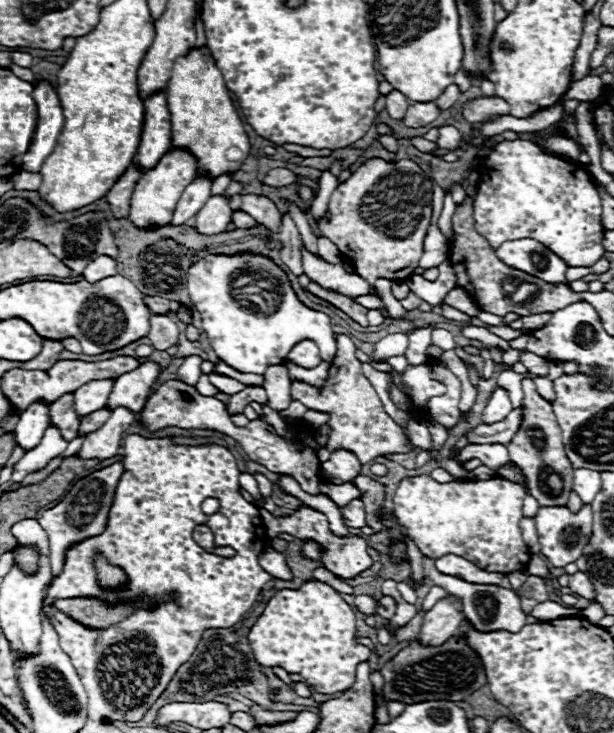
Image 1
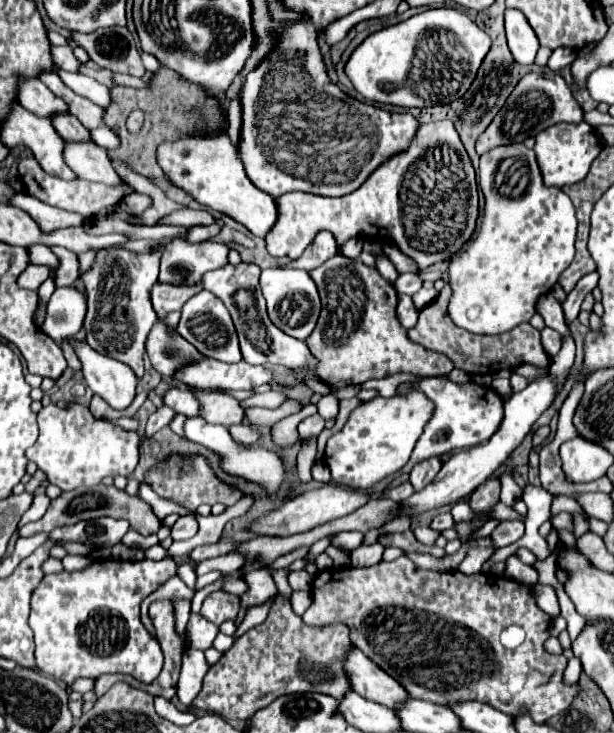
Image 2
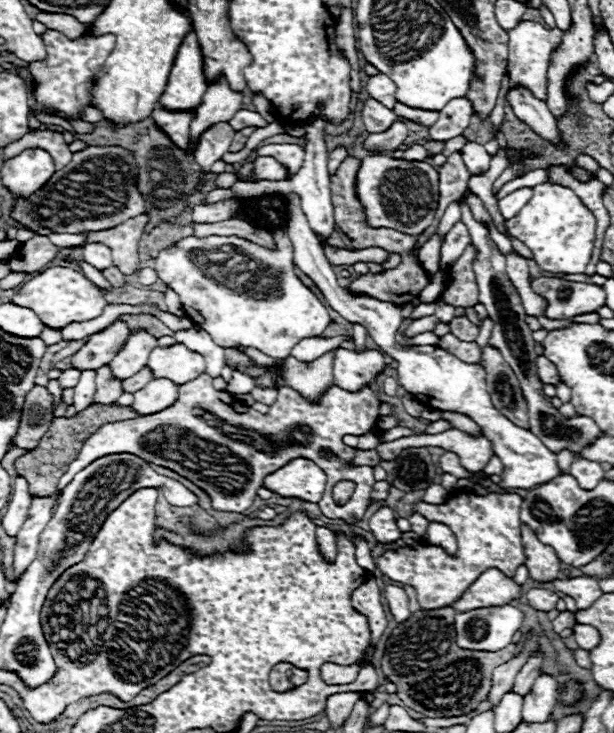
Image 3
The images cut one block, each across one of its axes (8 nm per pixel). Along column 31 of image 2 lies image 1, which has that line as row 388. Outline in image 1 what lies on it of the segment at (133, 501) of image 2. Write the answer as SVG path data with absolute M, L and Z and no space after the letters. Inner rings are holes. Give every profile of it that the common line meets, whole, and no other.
M524 378L522 388L524 388L524 404L522 404L524 420L522 420L522 426L520 426L518 434L508 444L510 458L516 464L520 464L520 468L524 470L524 474L528 478L530 494L538 500L540 506L566 506L568 504L568 494L572 490L572 472L574 472L574 468L572 468L568 456L564 452L562 430L556 422L552 404L536 392L534 382Z

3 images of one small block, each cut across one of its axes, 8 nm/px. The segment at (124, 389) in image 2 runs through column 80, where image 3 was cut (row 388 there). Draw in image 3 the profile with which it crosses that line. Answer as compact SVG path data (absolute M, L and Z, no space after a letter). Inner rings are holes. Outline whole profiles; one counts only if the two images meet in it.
M338 348L334 360L334 384L342 390L358 392L364 386L372 386L384 366L384 354L380 350L352 352Z

